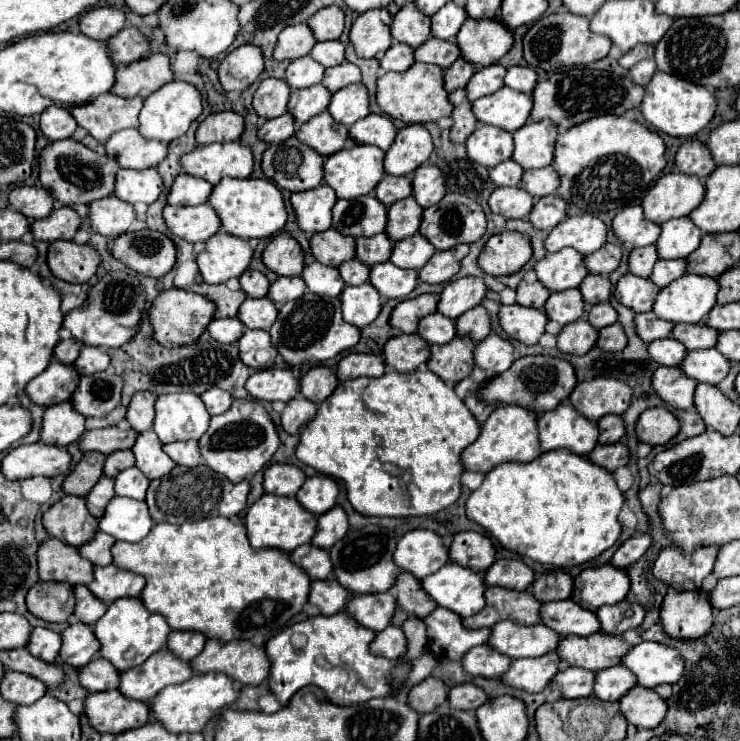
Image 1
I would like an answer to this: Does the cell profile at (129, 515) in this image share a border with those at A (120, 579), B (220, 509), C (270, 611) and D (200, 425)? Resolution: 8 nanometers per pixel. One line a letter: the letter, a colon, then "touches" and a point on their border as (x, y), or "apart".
A: apart
B: touches (149, 512)
C: touches (139, 540)
D: apart

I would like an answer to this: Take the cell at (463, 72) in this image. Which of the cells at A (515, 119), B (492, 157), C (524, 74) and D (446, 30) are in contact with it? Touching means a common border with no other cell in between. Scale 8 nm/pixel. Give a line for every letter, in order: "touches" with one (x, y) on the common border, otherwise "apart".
A: apart
B: apart
C: apart
D: apart

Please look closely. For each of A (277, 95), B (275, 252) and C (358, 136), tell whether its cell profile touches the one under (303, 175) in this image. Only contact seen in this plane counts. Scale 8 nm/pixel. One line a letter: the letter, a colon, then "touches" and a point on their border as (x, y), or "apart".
A: apart
B: apart
C: apart

